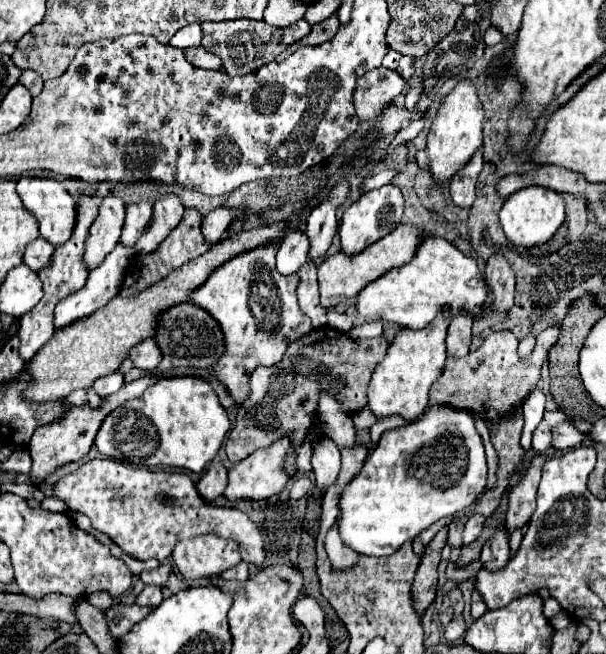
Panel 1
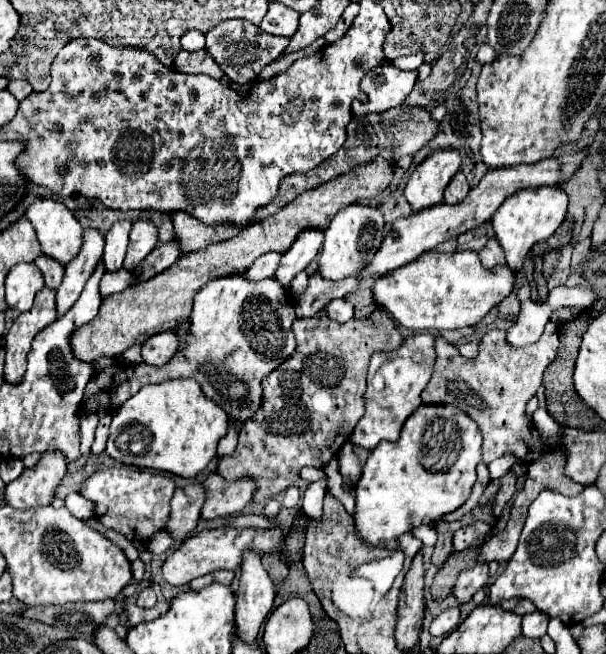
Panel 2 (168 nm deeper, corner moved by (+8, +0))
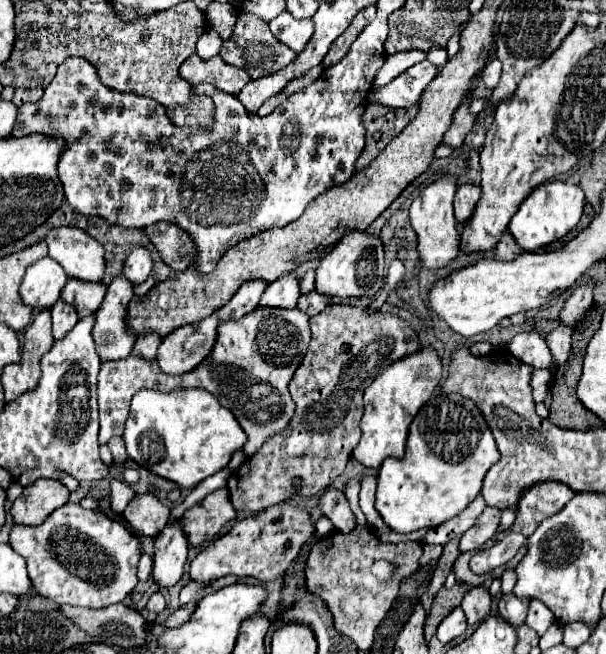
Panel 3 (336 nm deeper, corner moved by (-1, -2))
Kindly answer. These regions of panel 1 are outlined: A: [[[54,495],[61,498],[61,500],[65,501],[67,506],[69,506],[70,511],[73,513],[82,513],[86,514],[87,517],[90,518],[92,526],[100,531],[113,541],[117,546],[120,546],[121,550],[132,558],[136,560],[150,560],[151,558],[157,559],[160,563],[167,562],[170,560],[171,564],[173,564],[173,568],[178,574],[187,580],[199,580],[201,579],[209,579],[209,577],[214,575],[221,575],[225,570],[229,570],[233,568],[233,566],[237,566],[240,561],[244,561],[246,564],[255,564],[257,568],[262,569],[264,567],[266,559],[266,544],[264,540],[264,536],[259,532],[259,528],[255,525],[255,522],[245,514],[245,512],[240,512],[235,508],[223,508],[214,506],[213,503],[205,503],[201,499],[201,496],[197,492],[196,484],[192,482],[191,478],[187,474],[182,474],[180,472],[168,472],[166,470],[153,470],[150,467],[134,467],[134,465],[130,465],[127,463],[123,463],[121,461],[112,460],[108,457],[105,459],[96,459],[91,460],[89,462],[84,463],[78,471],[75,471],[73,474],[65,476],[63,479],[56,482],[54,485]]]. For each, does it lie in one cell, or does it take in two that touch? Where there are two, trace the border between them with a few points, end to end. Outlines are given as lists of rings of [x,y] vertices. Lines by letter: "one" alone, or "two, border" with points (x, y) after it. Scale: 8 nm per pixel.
A: two, border (169, 559), (173, 548), (183, 538), (205, 533), (234, 539), (243, 559)

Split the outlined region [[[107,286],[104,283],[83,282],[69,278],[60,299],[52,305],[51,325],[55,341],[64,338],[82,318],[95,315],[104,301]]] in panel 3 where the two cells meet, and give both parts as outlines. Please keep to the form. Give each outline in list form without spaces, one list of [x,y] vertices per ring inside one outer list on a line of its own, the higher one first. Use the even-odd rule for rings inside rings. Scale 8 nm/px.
[[[69,278],[62,289],[60,299],[66,304],[74,306],[79,320],[95,315],[104,301],[107,286],[104,283],[83,282],[76,278]]]
[[[58,299],[51,307],[52,335],[55,341],[64,338],[79,319],[74,306],[66,304],[62,299]]]

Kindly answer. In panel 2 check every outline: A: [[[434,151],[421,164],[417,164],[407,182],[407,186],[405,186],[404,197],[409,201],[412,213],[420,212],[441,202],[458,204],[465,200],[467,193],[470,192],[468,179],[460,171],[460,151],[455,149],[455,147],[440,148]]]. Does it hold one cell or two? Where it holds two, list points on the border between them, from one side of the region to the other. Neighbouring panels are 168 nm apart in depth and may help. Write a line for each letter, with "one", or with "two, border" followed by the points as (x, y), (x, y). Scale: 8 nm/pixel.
A: two, border (460, 171), (444, 188), (444, 201)

